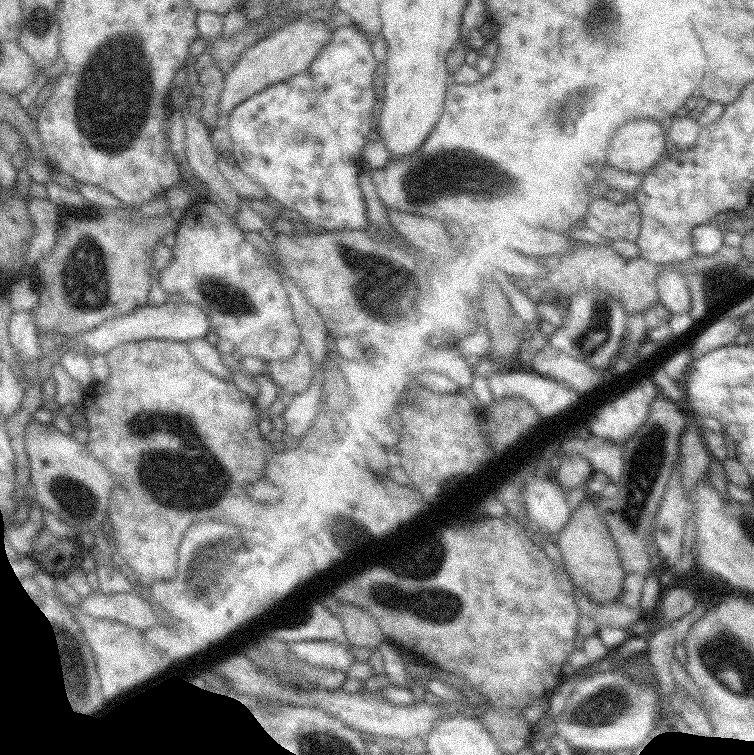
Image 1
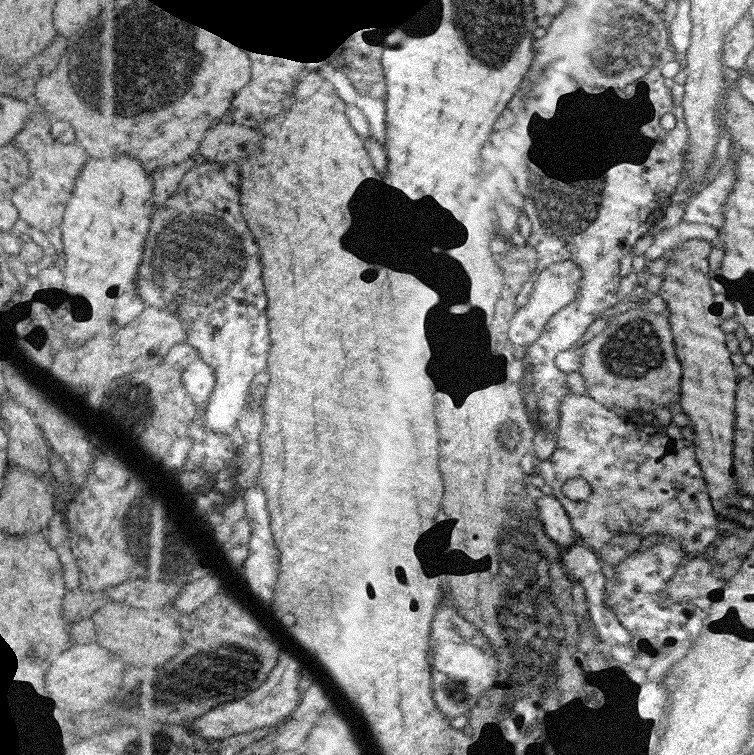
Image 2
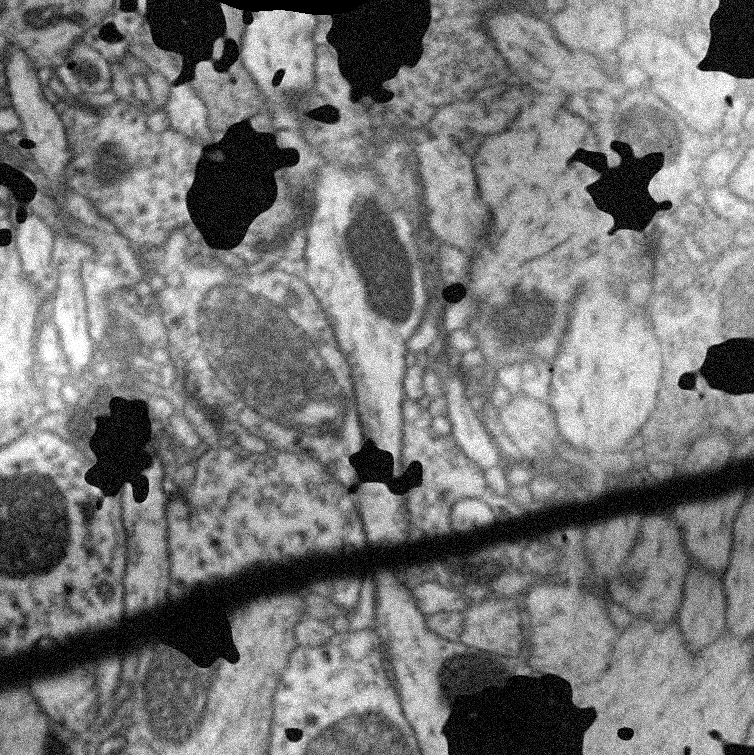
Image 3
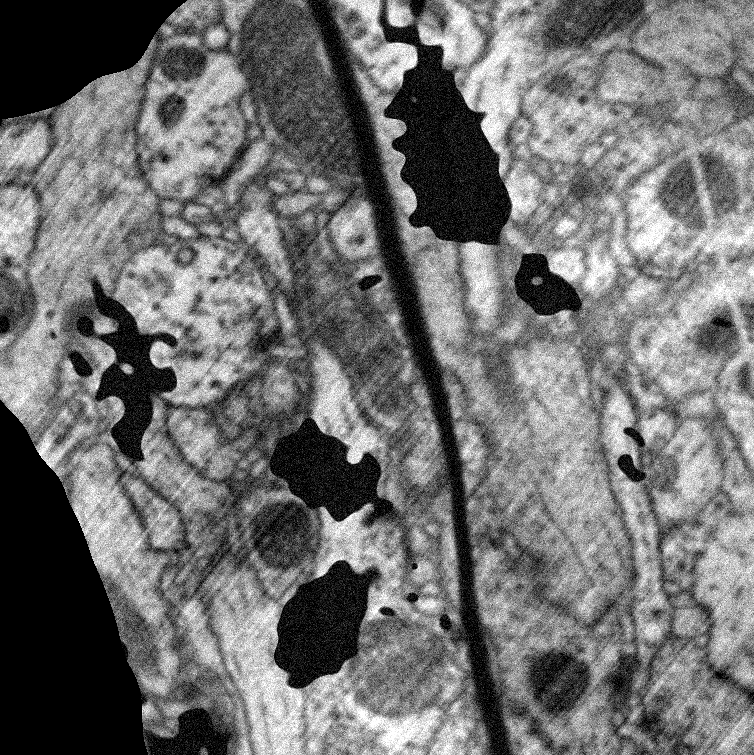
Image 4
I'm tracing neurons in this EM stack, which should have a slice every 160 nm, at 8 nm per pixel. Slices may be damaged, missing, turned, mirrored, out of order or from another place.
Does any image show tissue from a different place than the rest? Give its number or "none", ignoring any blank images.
1

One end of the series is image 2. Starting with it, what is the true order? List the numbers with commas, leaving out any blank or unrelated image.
2, 4, 3

